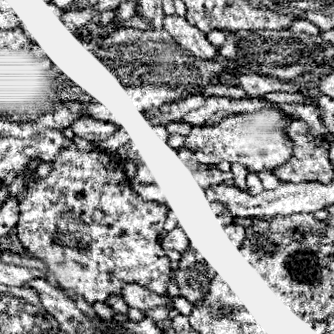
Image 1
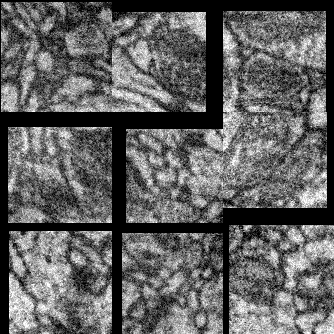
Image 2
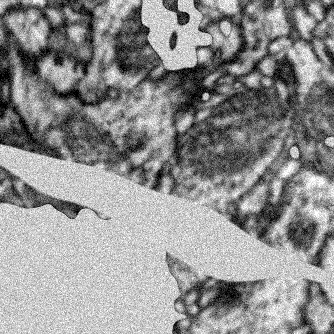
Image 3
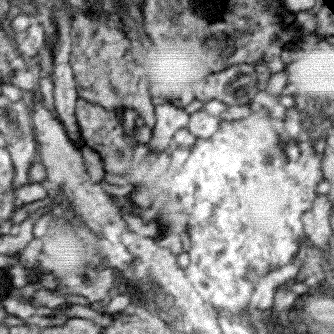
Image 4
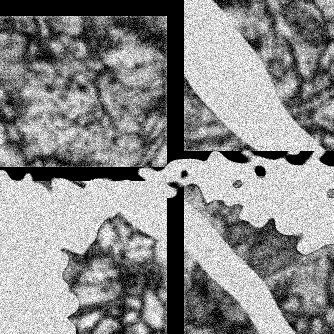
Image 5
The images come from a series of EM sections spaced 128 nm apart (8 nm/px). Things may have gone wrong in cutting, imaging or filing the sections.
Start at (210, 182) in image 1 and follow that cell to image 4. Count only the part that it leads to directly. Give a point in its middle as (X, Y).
(105, 64)

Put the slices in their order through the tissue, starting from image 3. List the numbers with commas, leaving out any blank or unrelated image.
3, 2, 1, 4, 5

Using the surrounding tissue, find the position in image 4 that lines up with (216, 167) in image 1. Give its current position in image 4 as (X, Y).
(141, 128)

